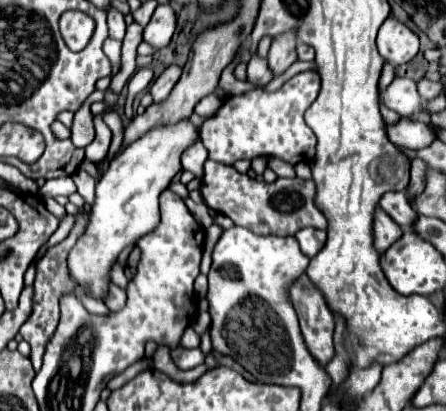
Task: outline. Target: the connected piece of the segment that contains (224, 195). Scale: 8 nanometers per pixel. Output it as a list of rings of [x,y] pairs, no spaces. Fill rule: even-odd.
[[[208,159],[204,165],[202,197],[218,213],[228,215],[236,225],[246,227],[258,235],[294,235],[304,227],[328,229],[328,219],[316,207],[314,179],[276,179],[274,183],[256,181],[238,173],[232,165]]]

